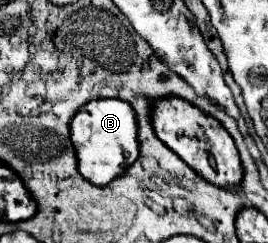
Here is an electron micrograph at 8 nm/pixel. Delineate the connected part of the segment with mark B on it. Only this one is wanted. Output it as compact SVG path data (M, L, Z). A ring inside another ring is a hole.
M97 99L83 105L71 121L71 141L75 145L79 171L83 171L83 177L95 185L105 187L123 175L125 169L139 159L137 131L137 115L127 101Z

